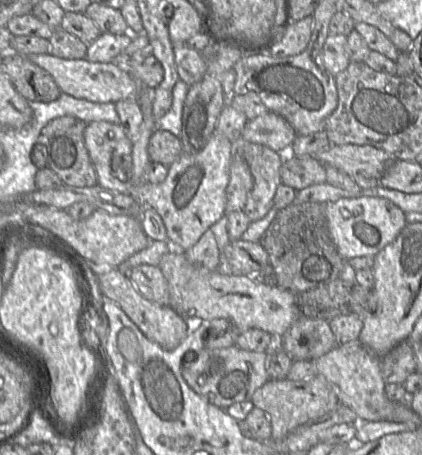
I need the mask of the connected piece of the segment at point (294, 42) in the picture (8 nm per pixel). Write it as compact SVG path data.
M307 16L299 21L290 21L283 38L270 50L274 57L288 57L301 54L308 46L313 29L313 17Z

